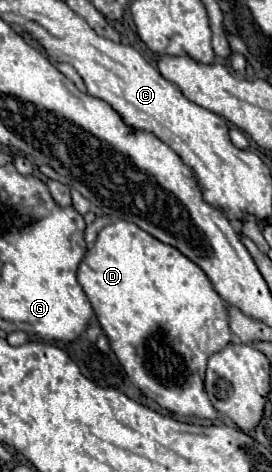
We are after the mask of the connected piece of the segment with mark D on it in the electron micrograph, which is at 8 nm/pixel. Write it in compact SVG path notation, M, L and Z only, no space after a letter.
M118 220L98 232L98 238L86 252L76 278L132 384L174 414L216 420L218 412L208 400L204 372L208 358L230 342L230 326L226 304L212 288L202 268L188 260L180 250L156 240L136 224Z

